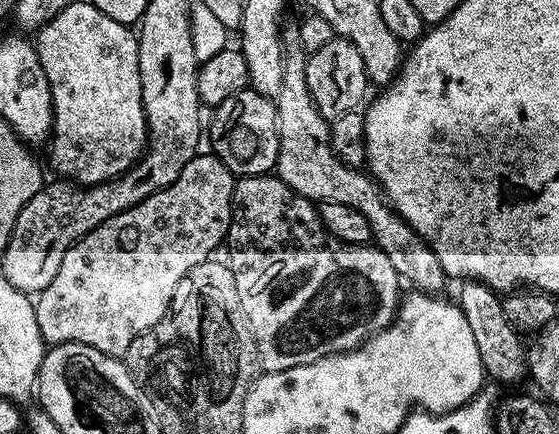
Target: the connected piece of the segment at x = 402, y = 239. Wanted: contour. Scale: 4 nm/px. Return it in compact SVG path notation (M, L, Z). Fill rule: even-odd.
M285 25L282 37L286 47L284 55L284 75L282 76L282 92L274 99L280 125L280 143L278 144L278 160L275 173L294 192L303 198L310 198L319 204L333 202L346 204L346 208L354 208L354 212L362 212L366 216L366 224L370 224L372 242L394 264L394 272L400 274L405 283L410 282L417 291L439 295L446 283L446 275L438 256L428 247L422 236L402 220L402 216L394 210L384 191L380 189L375 178L363 169L346 165L332 151L332 131L329 119L322 117L313 104L310 88L306 86L306 54L300 49L300 32L295 25Z

